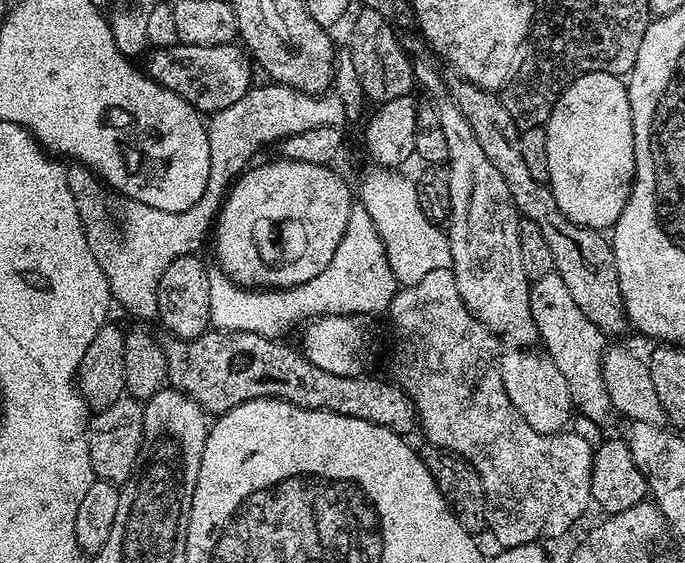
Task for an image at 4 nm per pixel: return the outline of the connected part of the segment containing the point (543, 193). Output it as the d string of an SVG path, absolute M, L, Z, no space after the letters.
M459 75L447 77L448 94L466 118L470 130L474 130L474 138L478 138L486 158L502 174L506 181L506 190L510 190L512 204L523 219L534 222L538 230L542 230L542 238L546 238L546 246L550 246L550 254L554 254L554 270L566 282L566 290L574 297L578 310L598 326L605 337L620 336L629 331L628 315L624 313L622 294L618 286L618 270L614 262L611 239L603 231L584 228L574 223L558 206L551 187L533 178L526 161L522 159L522 150L518 150L516 141L521 130L506 112L501 97L495 91L479 88L476 84Z

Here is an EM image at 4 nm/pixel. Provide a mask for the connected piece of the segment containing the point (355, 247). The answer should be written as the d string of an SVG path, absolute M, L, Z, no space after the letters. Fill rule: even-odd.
M353 207L346 230L338 242L338 250L334 250L334 258L330 258L330 266L318 274L318 278L310 278L308 288L286 288L283 290L249 290L235 284L228 288L228 292L216 292L216 300L210 300L212 311L212 324L217 329L229 332L257 332L263 336L280 334L291 320L299 316L303 318L315 318L317 316L355 316L357 318L369 318L387 313L392 305L392 297L396 295L398 285L394 274L390 270L390 262L384 253L384 247L380 241L378 230L374 230L374 222L370 222L370 214L362 207Z

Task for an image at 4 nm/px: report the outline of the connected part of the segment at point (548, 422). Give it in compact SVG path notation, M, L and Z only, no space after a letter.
M512 346L509 349L509 352L508 349L501 351L500 373L502 374L502 386L506 386L506 394L514 406L514 410L518 410L518 414L526 422L526 426L534 426L534 430L538 430L538 434L554 434L565 431L569 427L568 419L571 418L572 412L574 416L574 405L570 386L566 382L566 378L562 378L562 370L558 370L552 357L543 351L540 351L541 353L532 352L536 350L529 350L524 346Z

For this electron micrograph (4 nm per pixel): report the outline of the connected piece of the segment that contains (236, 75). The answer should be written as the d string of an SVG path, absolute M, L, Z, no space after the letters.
M178 43L173 48L158 48L151 53L146 71L157 84L174 90L201 114L211 114L234 106L252 87L253 61L239 43L222 46L190 46Z

